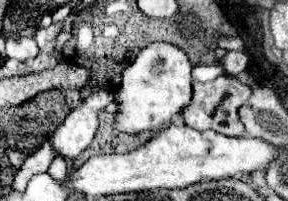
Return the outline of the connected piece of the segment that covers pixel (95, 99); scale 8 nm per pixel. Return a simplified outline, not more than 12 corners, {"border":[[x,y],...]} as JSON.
{"border":[[100,90],[50,134],[56,154],[78,156],[98,132],[114,96]]}

